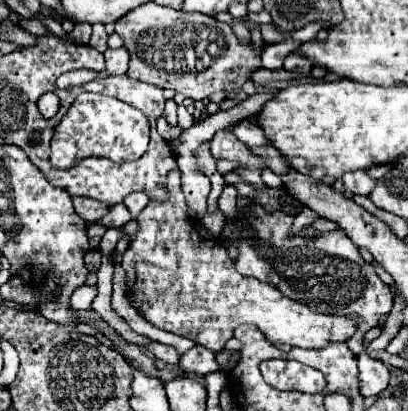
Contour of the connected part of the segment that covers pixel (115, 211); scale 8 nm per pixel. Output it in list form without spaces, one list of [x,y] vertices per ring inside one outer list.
[[[118,203],[118,205],[112,205],[110,209],[108,209],[108,213],[98,221],[100,225],[106,225],[106,227],[122,227],[124,223],[128,223],[132,217],[130,217],[130,213],[128,213],[128,209],[122,205],[122,203]]]

